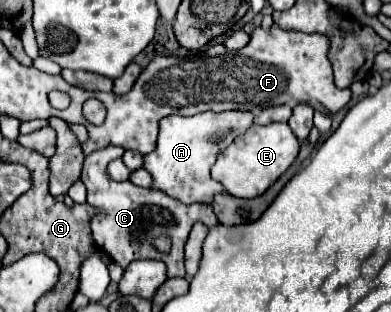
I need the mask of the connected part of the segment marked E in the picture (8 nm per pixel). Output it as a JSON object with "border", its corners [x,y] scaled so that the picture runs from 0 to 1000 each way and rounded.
{"border":[[[731,394],[645,401],[558,497],[552,522],[542,529],[542,574],[568,587],[573,612],[598,631],[650,638],[670,625],[757,516],[762,484],[767,458]]]}

